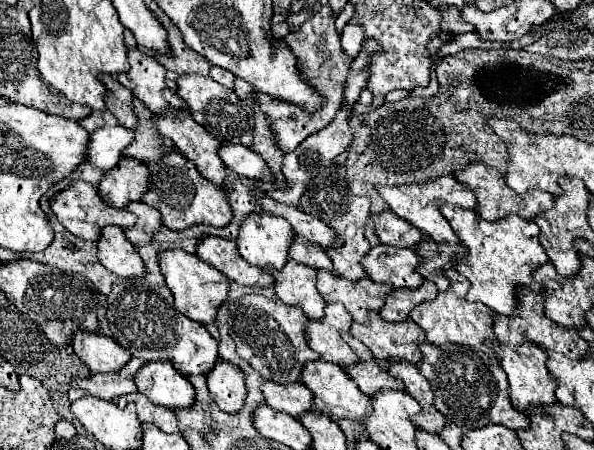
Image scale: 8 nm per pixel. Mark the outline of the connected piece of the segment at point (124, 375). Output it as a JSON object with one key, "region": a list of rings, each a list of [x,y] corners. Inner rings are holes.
{"region":[[[132,357],[130,363],[126,367],[122,367],[118,373],[96,373],[96,375],[90,375],[88,379],[78,379],[74,385],[80,387],[80,389],[86,389],[90,395],[94,395],[98,399],[110,401],[114,397],[136,391],[134,375],[144,365],[146,365],[144,359],[134,359]]]}

